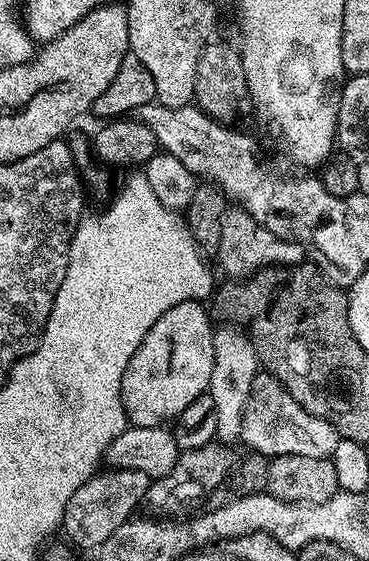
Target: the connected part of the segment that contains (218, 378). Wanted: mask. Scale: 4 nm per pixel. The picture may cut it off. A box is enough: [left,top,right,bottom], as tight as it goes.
[209,326,261,445]

